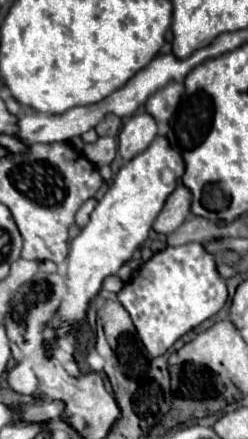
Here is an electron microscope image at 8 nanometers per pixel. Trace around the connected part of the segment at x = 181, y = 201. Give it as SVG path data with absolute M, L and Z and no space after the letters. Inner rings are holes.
M180 183L172 191L172 195L166 199L164 209L156 217L154 231L168 235L168 233L176 231L186 221L188 215L190 215L190 191Z

